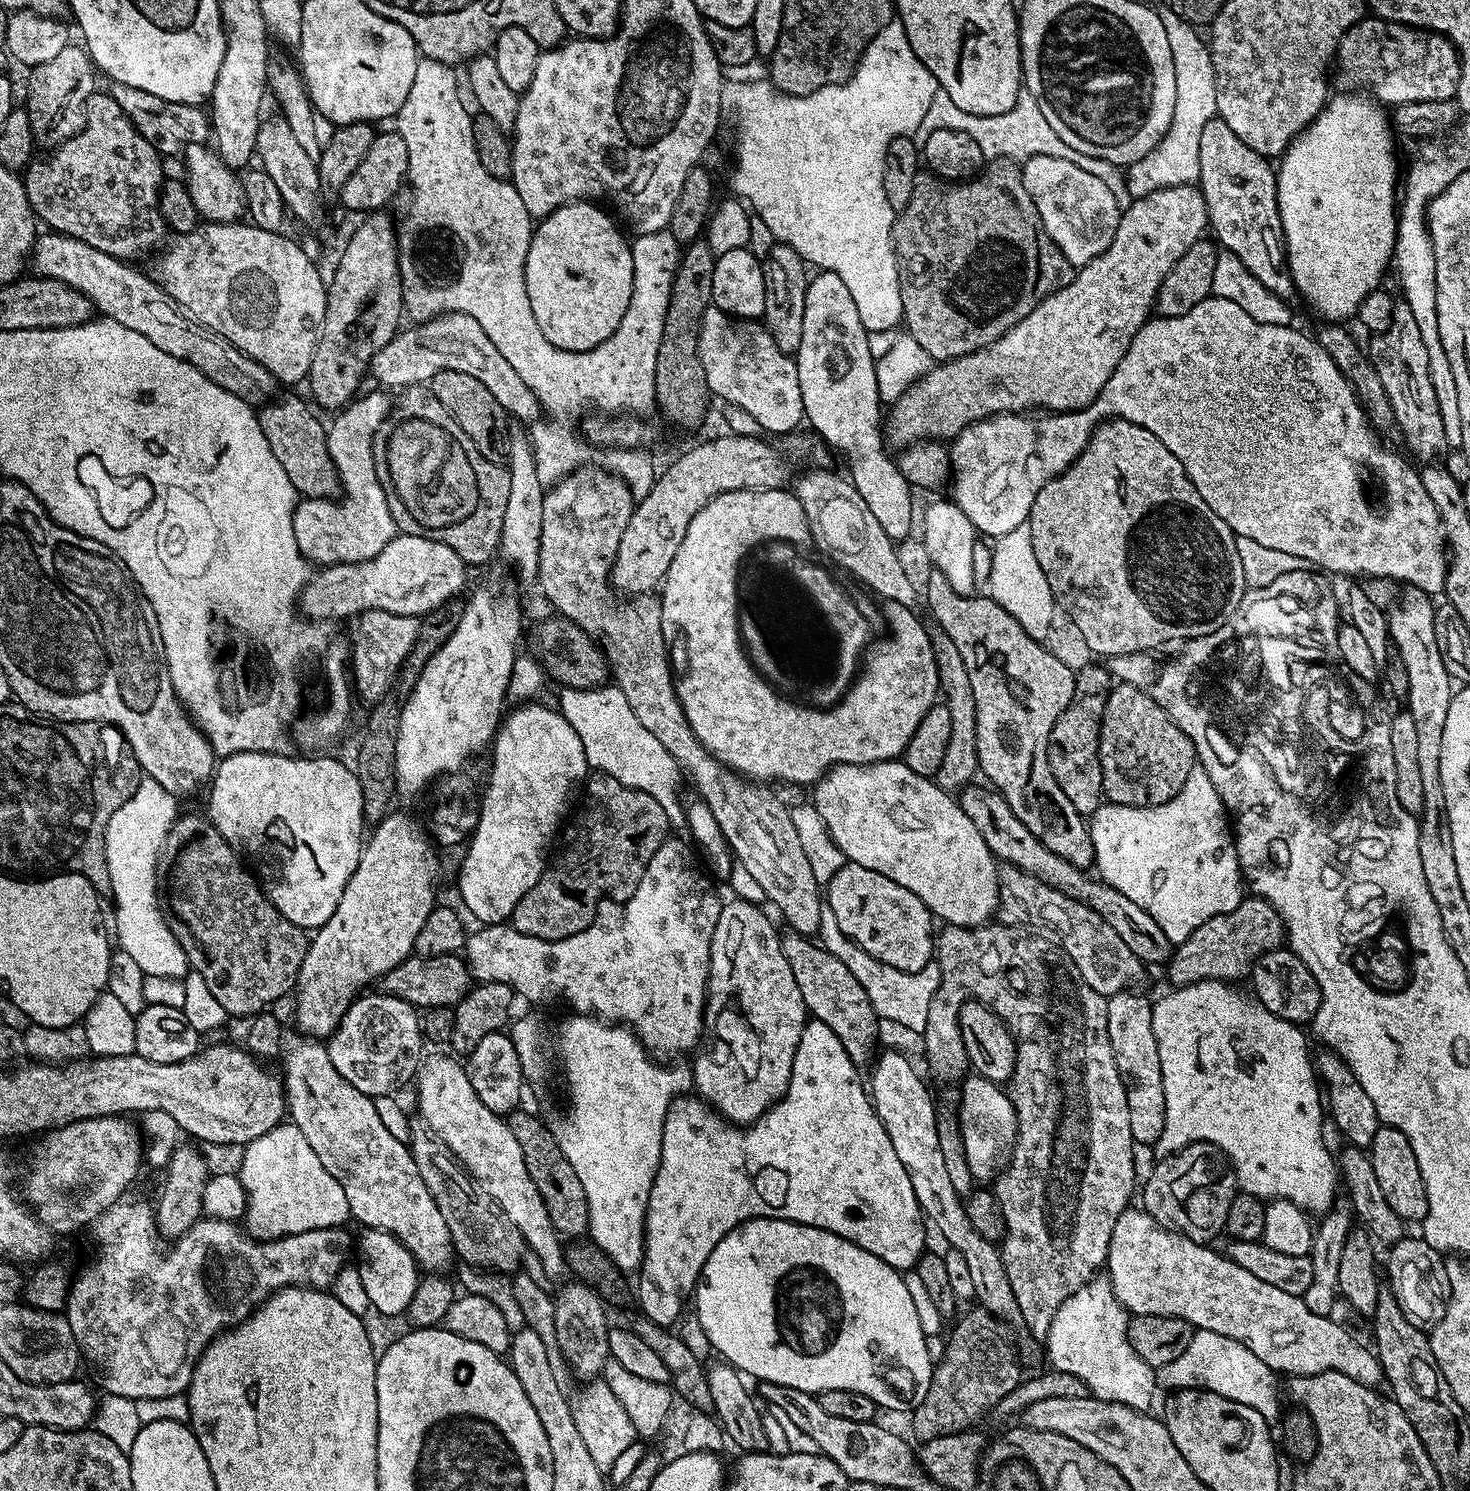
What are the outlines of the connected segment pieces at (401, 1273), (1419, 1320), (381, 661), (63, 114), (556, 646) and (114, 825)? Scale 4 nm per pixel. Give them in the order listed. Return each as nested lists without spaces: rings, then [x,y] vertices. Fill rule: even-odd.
[[[364,1228],[361,1233],[354,1244],[354,1267],[361,1275],[371,1307],[386,1316],[403,1317],[420,1284],[422,1269],[394,1233],[381,1228]]]
[[[1422,1238],[1400,1239],[1391,1245],[1387,1252],[1386,1284],[1391,1288],[1398,1306],[1402,1306],[1402,1314],[1406,1314],[1406,1322],[1410,1322],[1410,1326],[1418,1326],[1425,1330],[1435,1328],[1436,1323],[1446,1314],[1446,1306],[1450,1298],[1450,1278],[1446,1274],[1445,1257]]]
[[[370,610],[360,613],[355,624],[356,641],[352,644],[352,656],[350,652],[350,672],[354,677],[354,688],[359,699],[361,696],[367,702],[375,702],[382,698],[382,694],[386,694],[388,687],[396,680],[400,667],[404,665],[404,659],[410,654],[414,638],[418,636],[420,617]]]
[[[69,44],[57,57],[35,65],[29,71],[31,74],[28,78],[24,107],[30,114],[31,130],[41,147],[56,147],[78,135],[85,125],[85,104],[90,94],[97,89],[98,74],[91,56],[81,45],[78,46]]]
[[[551,614],[532,632],[532,648],[539,665],[544,669],[549,677],[557,680],[557,685],[566,688],[599,688],[607,685],[610,680],[610,669],[607,659],[597,641],[588,633],[582,631],[572,620],[567,620],[565,616]]]
[[[141,779],[130,802],[124,803],[122,810],[114,810],[110,817],[110,826],[106,830],[106,866],[112,883],[110,899],[116,907],[114,940],[119,951],[130,954],[145,976],[158,975],[183,981],[190,971],[190,955],[172,933],[173,925],[166,919],[156,887],[156,863],[160,860],[161,842],[168,837],[178,819],[177,804],[177,797],[162,798],[158,794],[158,782]]]

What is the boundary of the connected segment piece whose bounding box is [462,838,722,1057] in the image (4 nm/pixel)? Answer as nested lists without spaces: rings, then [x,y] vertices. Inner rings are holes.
[[[675,838],[665,840],[664,843],[658,846],[658,850],[650,858],[650,862],[646,866],[646,870],[642,874],[642,878],[638,882],[632,897],[623,902],[601,902],[597,904],[596,916],[590,922],[590,926],[586,926],[586,930],[582,930],[570,938],[562,938],[561,940],[534,938],[530,934],[522,934],[518,929],[509,926],[507,923],[486,924],[477,927],[477,932],[473,936],[471,933],[465,939],[462,949],[462,955],[467,963],[469,972],[472,973],[473,981],[481,984],[489,984],[490,982],[509,984],[517,997],[525,996],[528,1000],[565,1000],[572,1007],[569,1009],[573,1013],[595,1016],[605,1022],[615,1022],[631,1028],[635,1032],[636,1037],[640,1039],[640,1043],[648,1049],[649,1053],[655,1054],[657,1057],[668,1056],[671,1052],[690,1051],[689,1053],[691,1053],[701,1043],[702,1037],[706,1032],[704,1027],[704,1002],[708,982],[710,942],[714,934],[714,926],[718,922],[722,900],[719,900],[712,893],[711,882],[692,865],[691,852],[693,845],[691,843],[688,844],[683,844],[682,841],[675,840]]]

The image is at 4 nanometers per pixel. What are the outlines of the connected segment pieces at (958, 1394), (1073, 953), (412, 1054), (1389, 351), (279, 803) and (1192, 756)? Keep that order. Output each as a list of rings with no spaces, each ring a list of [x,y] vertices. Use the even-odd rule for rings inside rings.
[[[972,1306],[962,1316],[951,1325],[948,1345],[935,1361],[926,1398],[911,1413],[912,1428],[921,1441],[971,1429],[975,1420],[991,1413],[996,1403],[1022,1379],[1016,1352],[1004,1337],[1001,1321],[979,1306]]]
[[[1004,864],[998,871],[998,894],[1000,904],[996,908],[995,919],[1002,924],[1017,926],[1041,924],[1044,928],[1053,928],[1060,935],[1059,943],[1062,945],[1062,951],[1070,961],[1076,975],[1086,982],[1086,986],[1090,986],[1098,994],[1107,998],[1115,992],[1131,989],[1135,985],[1132,983],[1146,971],[1145,965],[1132,953],[1130,946],[1126,946],[1126,942],[1122,942],[1122,938],[1118,938],[1118,933],[1111,926],[1106,926],[1106,922],[1102,922],[1102,918],[1093,908],[1086,906],[1081,900],[1066,895],[1062,890],[1042,882],[1037,876],[1031,876],[1029,872],[1023,872],[1013,864]]]
[[[364,996],[353,1000],[340,1020],[336,1031],[327,1037],[326,1047],[330,1054],[330,1062],[334,1062],[334,1070],[354,1086],[354,1090],[362,1090],[362,1094],[371,1096],[387,1096],[399,1084],[413,1079],[421,1063],[420,1016],[417,1009],[397,996]]]
[[[1396,302],[1392,306],[1392,325],[1385,332],[1373,335],[1369,344],[1366,344],[1366,355],[1372,365],[1378,370],[1382,378],[1382,386],[1390,398],[1390,406],[1394,410],[1396,424],[1404,431],[1404,440],[1408,448],[1417,456],[1420,462],[1432,462],[1435,456],[1449,451],[1446,442],[1446,429],[1442,423],[1442,413],[1438,410],[1438,398],[1434,394],[1434,385],[1430,382],[1430,357],[1426,355],[1426,345],[1422,342],[1422,334],[1418,331],[1418,325],[1413,311],[1405,302]]]
[[[239,752],[223,757],[215,767],[210,787],[207,789],[209,792],[206,815],[218,830],[218,834],[222,834],[222,838],[226,838],[226,842],[231,848],[235,848],[241,857],[249,856],[252,859],[251,867],[260,881],[260,887],[264,889],[264,893],[268,895],[268,901],[276,907],[278,914],[282,914],[282,918],[294,922],[294,926],[305,930],[315,930],[328,921],[330,914],[334,914],[334,910],[338,910],[338,902],[342,902],[342,894],[360,861],[362,841],[366,836],[366,821],[362,810],[362,788],[358,786],[358,778],[349,765],[347,768],[342,761],[335,760],[332,756],[320,756],[324,754],[296,755],[300,756],[292,757],[292,754],[283,752]]]
[[[1123,682],[1109,691],[1100,719],[1102,796],[1107,803],[1139,808],[1165,804],[1182,790],[1186,778],[1190,778],[1190,770],[1197,764],[1194,742],[1150,694]]]

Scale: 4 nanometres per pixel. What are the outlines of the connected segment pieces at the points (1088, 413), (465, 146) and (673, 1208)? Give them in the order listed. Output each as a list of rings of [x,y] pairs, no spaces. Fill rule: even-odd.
[[[1208,296],[1194,310],[1177,316],[1153,315],[1134,334],[1134,342],[1130,342],[1130,350],[1118,362],[1114,374],[1106,382],[1106,386],[1084,408],[1076,412],[1041,412],[1027,413],[1000,413],[989,416],[984,420],[971,424],[957,435],[950,444],[949,456],[951,465],[950,482],[953,503],[959,506],[970,522],[976,520],[976,516],[988,516],[988,528],[996,528],[993,539],[1002,537],[1007,532],[1012,532],[1018,526],[1027,523],[1030,510],[1033,508],[1034,498],[1046,482],[1050,482],[1055,476],[1060,476],[1068,467],[1086,450],[1086,446],[1092,437],[1092,431],[1110,419],[1129,420],[1154,434],[1164,443],[1166,450],[1182,462],[1186,474],[1192,480],[1193,486],[1206,498],[1210,510],[1230,526],[1230,530],[1242,538],[1254,538],[1262,546],[1270,546],[1274,550],[1283,550],[1285,554],[1294,554],[1297,558],[1306,558],[1309,565],[1323,570],[1325,573],[1337,572],[1340,576],[1360,576],[1359,578],[1371,578],[1382,576],[1385,580],[1401,582],[1403,585],[1422,590],[1428,596],[1439,597],[1444,590],[1444,579],[1448,573],[1448,558],[1444,527],[1438,514],[1438,506],[1434,506],[1434,498],[1426,494],[1426,486],[1422,486],[1422,478],[1419,471],[1410,465],[1404,464],[1404,460],[1396,452],[1387,452],[1380,445],[1377,429],[1370,423],[1367,411],[1362,407],[1355,388],[1348,383],[1348,379],[1338,370],[1334,358],[1326,354],[1326,350],[1320,345],[1319,339],[1307,336],[1299,332],[1296,326],[1274,326],[1273,324],[1260,324],[1242,306],[1230,302],[1221,296]],[[1369,464],[1374,475],[1380,479],[1384,487],[1384,516],[1378,509],[1372,508],[1364,488],[1360,485],[1360,468]]]
[[[417,59],[410,94],[406,94],[402,110],[394,117],[402,142],[406,142],[407,183],[411,188],[420,188],[420,204],[416,204],[412,220],[408,220],[408,228],[400,228],[404,231],[404,264],[400,267],[404,310],[409,321],[420,322],[420,300],[424,300],[424,296],[416,296],[416,308],[412,308],[412,280],[416,280],[416,260],[412,260],[412,252],[408,252],[408,248],[412,248],[412,240],[408,240],[408,236],[416,232],[416,224],[444,224],[444,228],[452,228],[456,236],[464,236],[464,256],[456,256],[456,260],[468,260],[468,264],[472,264],[472,268],[464,268],[464,276],[476,276],[476,316],[484,320],[482,330],[486,330],[486,338],[498,346],[502,358],[514,366],[518,378],[522,378],[522,382],[534,390],[541,409],[552,419],[541,419],[530,428],[538,482],[542,482],[547,490],[570,473],[597,463],[597,449],[586,446],[581,433],[572,429],[572,419],[588,410],[583,408],[593,404],[596,407],[593,409],[608,414],[645,414],[656,408],[654,366],[658,366],[658,346],[662,346],[662,330],[666,322],[666,310],[670,306],[676,267],[680,265],[682,245],[668,228],[637,235],[636,240],[631,241],[634,290],[618,330],[614,330],[606,342],[594,346],[588,352],[571,352],[554,346],[546,334],[536,332],[536,324],[532,324],[532,312],[528,312],[528,300],[524,300],[524,284],[520,281],[520,268],[525,268],[525,249],[534,231],[534,217],[528,213],[526,206],[522,206],[522,198],[518,198],[518,190],[511,182],[494,178],[483,168],[482,162],[478,162],[472,129],[473,113],[464,109],[460,101],[460,88],[452,72],[455,71],[449,65],[437,60]]]
[[[816,1019],[805,1021],[802,1038],[799,1039],[798,1050],[794,1056],[794,1066],[791,1067],[791,1078],[782,1099],[776,1101],[767,1112],[763,1112],[754,1123],[747,1127],[733,1124],[724,1119],[716,1109],[711,1108],[706,1101],[701,1100],[699,1095],[681,1094],[673,1100],[672,1105],[666,1110],[666,1120],[662,1130],[662,1154],[660,1165],[656,1171],[656,1177],[652,1183],[652,1189],[648,1195],[648,1209],[644,1215],[644,1259],[640,1261],[638,1277],[640,1285],[636,1288],[636,1296],[640,1299],[639,1311],[648,1320],[656,1324],[672,1326],[681,1319],[685,1311],[684,1299],[693,1295],[696,1284],[700,1281],[700,1272],[704,1269],[706,1258],[718,1246],[726,1234],[730,1234],[738,1225],[744,1224],[747,1220],[793,1220],[796,1224],[805,1224],[826,1230],[830,1234],[838,1234],[846,1238],[846,1242],[854,1242],[862,1250],[882,1258],[882,1262],[889,1264],[897,1270],[915,1269],[919,1258],[926,1251],[924,1245],[924,1228],[926,1229],[926,1217],[920,1211],[918,1198],[914,1198],[914,1186],[910,1186],[910,1178],[898,1162],[898,1154],[894,1154],[894,1146],[878,1118],[866,1086],[858,1074],[859,1067],[853,1062],[845,1047],[839,1041],[834,1030],[827,1024]]]

